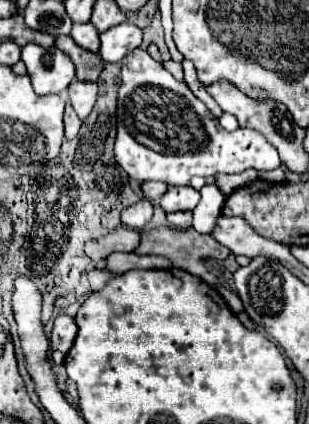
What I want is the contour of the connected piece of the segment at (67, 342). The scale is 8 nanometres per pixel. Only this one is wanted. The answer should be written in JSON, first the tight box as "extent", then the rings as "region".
{"extent":[51,315,77,355],"region":[[[61,315],[55,319],[53,325],[53,333],[51,333],[51,349],[53,351],[61,351],[63,355],[69,353],[69,349],[73,347],[77,335],[77,325],[69,315]]]}

